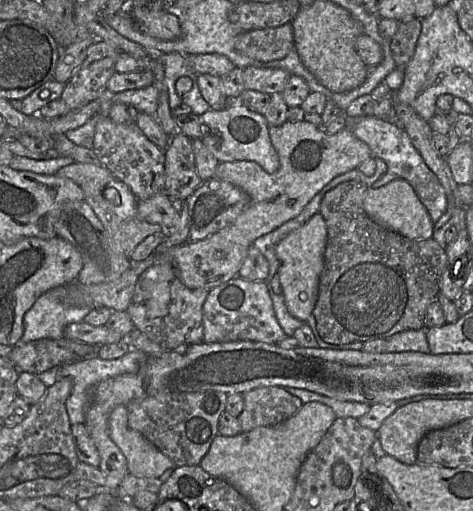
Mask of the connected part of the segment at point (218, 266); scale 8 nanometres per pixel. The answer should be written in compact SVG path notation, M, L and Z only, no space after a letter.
M346 118L346 127L332 135L328 134L323 127L315 126L310 122L290 122L287 120L280 126L269 126L269 136L280 161L280 166L275 173L268 173L258 163L246 160L221 162L215 171L214 177L237 186L249 195L251 201L248 208L232 224L205 239L195 242L187 241L182 245L163 250L167 251L171 257L177 276L186 287L211 290L237 277L249 247L258 237L298 216L310 200L331 180L358 168L362 162L372 157L369 146L357 138L350 129L348 118Z

